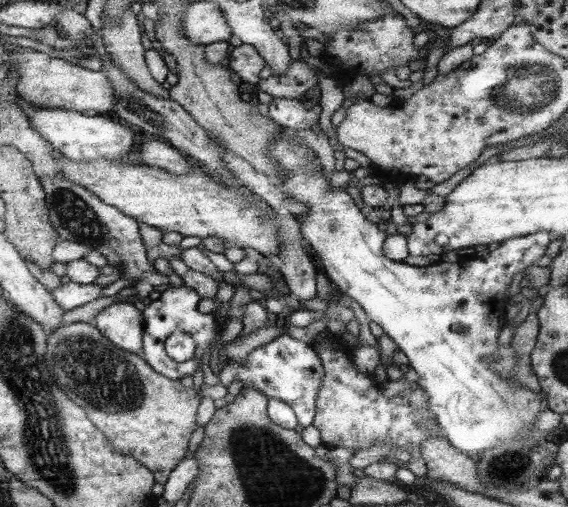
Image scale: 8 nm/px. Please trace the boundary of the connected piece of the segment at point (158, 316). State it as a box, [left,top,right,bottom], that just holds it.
[140,285,224,380]

